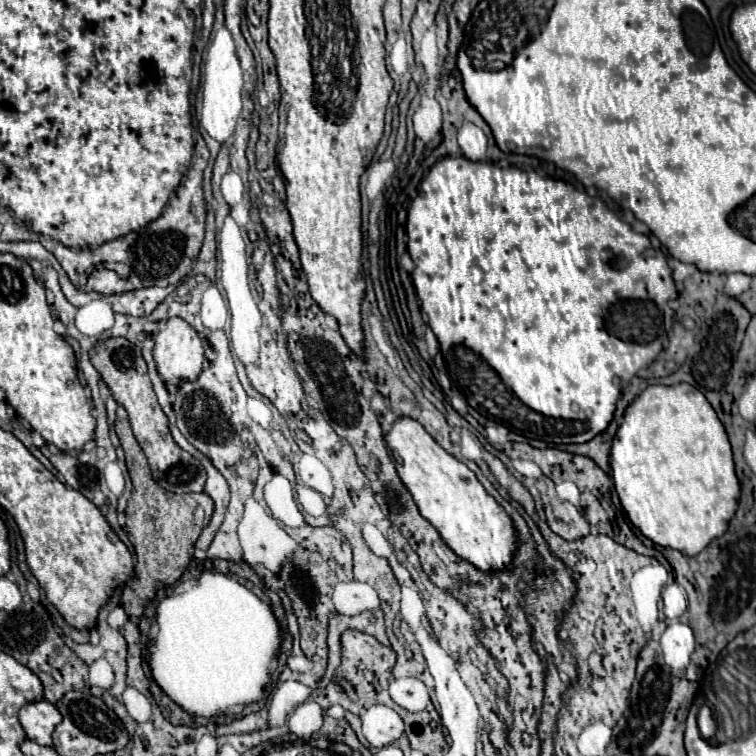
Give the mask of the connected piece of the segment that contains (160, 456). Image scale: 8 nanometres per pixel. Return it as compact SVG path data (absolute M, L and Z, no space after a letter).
M110 338L104 342L96 342L96 346L90 350L90 360L92 360L92 366L98 370L98 374L102 376L102 380L106 382L106 386L110 388L114 400L126 408L132 424L132 432L142 452L148 458L154 482L174 494L204 492L204 484L206 484L204 468L196 458L192 458L188 452L178 448L178 444L172 440L168 430L168 418L160 410L140 348L128 342L126 338Z

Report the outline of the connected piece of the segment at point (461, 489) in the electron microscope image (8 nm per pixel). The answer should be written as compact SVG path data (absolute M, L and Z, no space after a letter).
M398 416L392 428L384 432L384 442L396 472L412 494L420 514L432 526L436 526L444 542L460 558L484 572L506 568L516 550L516 532L512 528L512 520L504 508L486 494L468 466L438 446L424 426L410 416Z

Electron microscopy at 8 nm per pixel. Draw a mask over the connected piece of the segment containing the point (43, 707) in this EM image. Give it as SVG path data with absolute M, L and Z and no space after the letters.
M46 700L28 702L20 708L20 724L28 740L40 746L52 746L52 732L62 722L60 712Z

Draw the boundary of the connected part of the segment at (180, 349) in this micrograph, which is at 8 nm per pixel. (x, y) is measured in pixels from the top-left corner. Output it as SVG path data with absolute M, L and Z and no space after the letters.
M182 318L166 320L166 326L154 336L154 362L166 384L196 380L204 364L204 348L198 332Z

